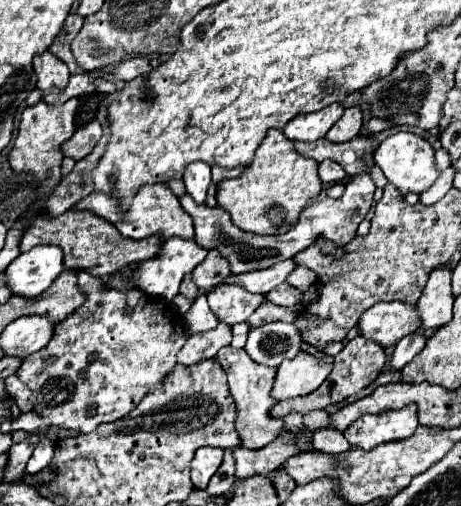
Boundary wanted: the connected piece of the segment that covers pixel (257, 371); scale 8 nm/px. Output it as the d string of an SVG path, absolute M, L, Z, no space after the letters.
M230 345L222 347L214 359L222 365L222 369L228 375L230 393L232 393L232 397L236 401L236 409L238 409L236 429L240 433L242 445L248 449L266 447L268 443L272 443L276 439L278 431L284 427L280 417L270 417L270 409L276 403L276 399L270 397L274 377L276 377L276 367L262 367L262 365L250 361L250 357L244 349L234 349Z

